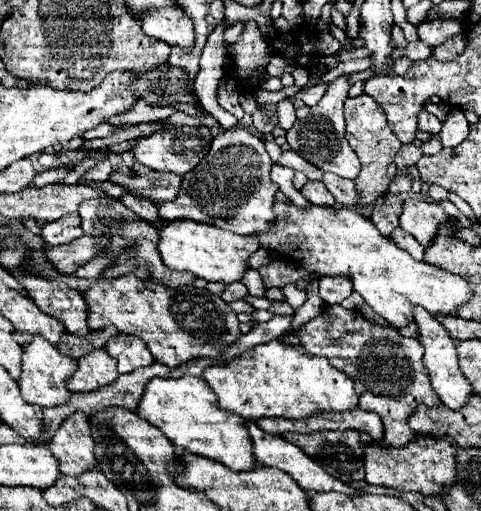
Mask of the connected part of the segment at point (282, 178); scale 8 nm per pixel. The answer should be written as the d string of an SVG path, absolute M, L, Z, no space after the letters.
M275 164L275 166L271 168L271 180L273 180L275 184L279 184L281 192L283 192L285 196L289 196L291 202L297 204L297 208L306 208L310 203L306 198L303 198L303 194L301 194L299 190L293 188L293 176L295 176L295 170L293 170L293 168L279 166L279 164Z

